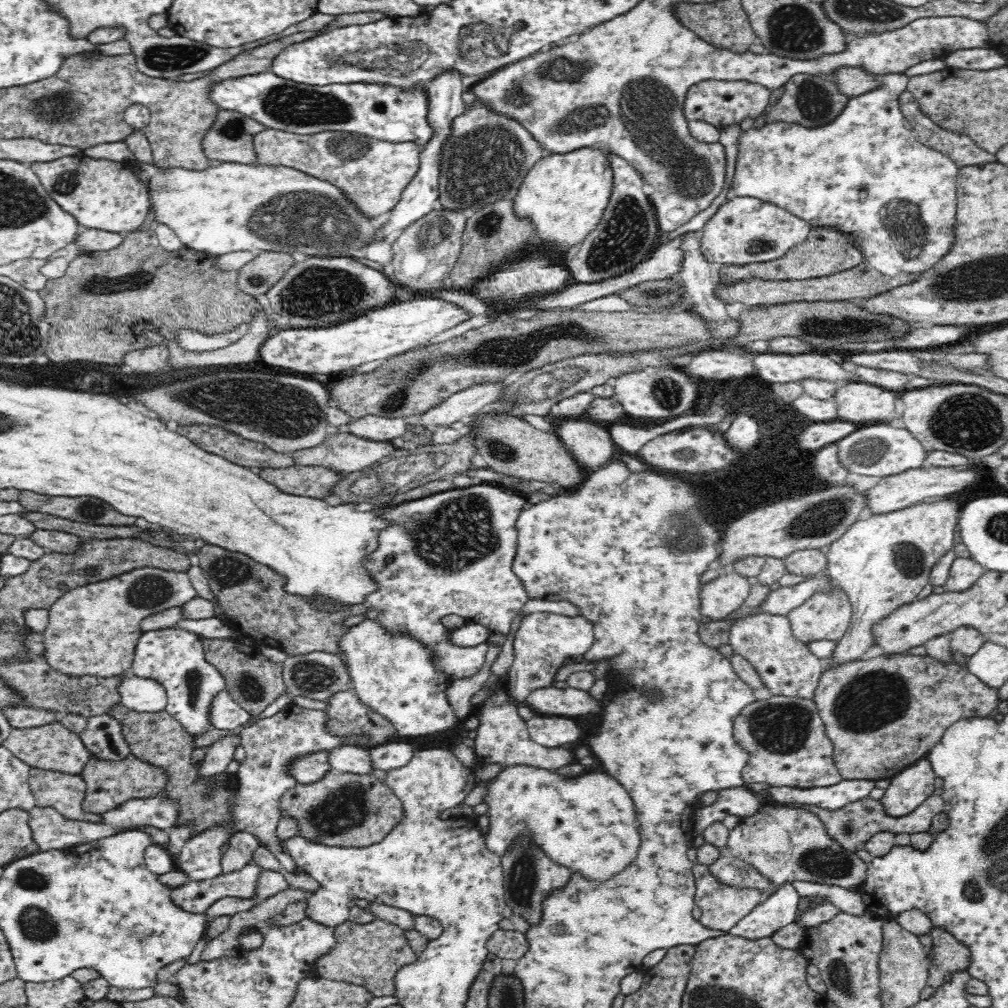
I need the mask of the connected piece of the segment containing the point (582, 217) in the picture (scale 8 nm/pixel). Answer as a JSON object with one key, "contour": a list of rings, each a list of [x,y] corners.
{"contour":[[[596,146],[571,150],[562,154],[551,153],[536,161],[519,188],[513,193],[516,215],[528,217],[528,220],[536,225],[533,241],[546,245],[554,253],[564,254],[566,248],[582,242],[597,227],[612,198],[612,190],[614,190],[614,185],[612,185],[614,169],[608,158],[610,158],[608,150]]]}

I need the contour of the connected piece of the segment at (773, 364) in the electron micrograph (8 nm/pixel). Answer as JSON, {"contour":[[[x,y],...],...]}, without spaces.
{"contour":[[[753,353],[754,374],[773,382],[801,381],[808,377],[826,380],[858,380],[852,372],[842,370],[842,366],[827,355],[814,353],[780,354]]]}

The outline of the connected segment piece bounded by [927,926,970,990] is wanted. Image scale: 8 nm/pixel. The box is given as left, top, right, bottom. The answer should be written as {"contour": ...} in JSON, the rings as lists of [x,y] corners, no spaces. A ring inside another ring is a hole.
{"contour":[[[933,926],[930,935],[933,940],[933,949],[928,950],[931,972],[927,984],[935,990],[956,970],[968,970],[970,951],[941,928]]]}

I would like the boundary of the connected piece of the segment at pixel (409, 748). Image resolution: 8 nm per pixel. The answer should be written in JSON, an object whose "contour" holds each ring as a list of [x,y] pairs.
{"contour":[[[384,742],[370,748],[370,757],[378,770],[396,770],[407,766],[414,758],[414,746],[406,742]]]}

